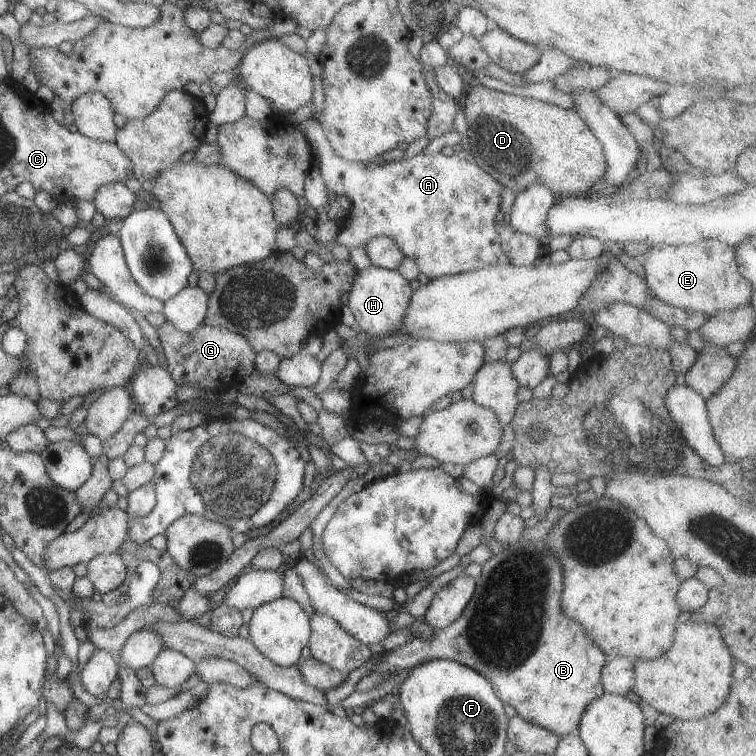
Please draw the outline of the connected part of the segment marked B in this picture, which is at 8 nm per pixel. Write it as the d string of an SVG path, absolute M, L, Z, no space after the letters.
M545 540L509 544L481 565L475 591L457 620L445 628L433 629L428 640L414 638L387 654L377 656L374 672L402 672L430 659L453 660L481 674L493 686L498 700L503 705L511 706L521 720L539 726L559 738L574 733L587 704L603 693L600 671L606 658L585 636L575 620L561 616L561 580L561 564L557 556L549 552Z

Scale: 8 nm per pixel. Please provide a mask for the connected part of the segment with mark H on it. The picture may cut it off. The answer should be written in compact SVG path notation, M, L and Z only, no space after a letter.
M372 265L356 272L348 293L346 306L355 317L354 328L378 339L399 331L412 294L409 283L398 271Z

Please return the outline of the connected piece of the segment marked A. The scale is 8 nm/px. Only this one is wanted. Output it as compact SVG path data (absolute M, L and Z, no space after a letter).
M309 118L293 126L302 133L308 146L313 148L319 157L320 174L327 191L326 201L329 202L337 196L344 196L349 200L348 215L336 222L335 244L349 251L364 248L371 238L389 238L405 258L415 262L419 273L428 277L429 281L441 276L478 270L483 266L499 266L511 262L501 249L494 220L502 185L477 166L469 151L462 149L451 156L444 156L440 152L420 152L411 158L399 158L393 162L353 163L331 152L317 119Z

